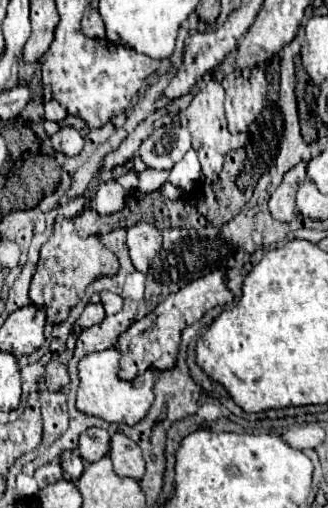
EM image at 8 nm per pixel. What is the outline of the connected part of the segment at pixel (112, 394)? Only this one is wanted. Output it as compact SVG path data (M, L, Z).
M105 349L99 353L89 353L79 361L79 391L77 391L77 409L85 415L101 417L107 423L127 423L135 425L139 423L151 403L153 403L153 385L157 371L145 371L139 379L133 381L121 381L117 377L119 371L119 351L117 349Z

